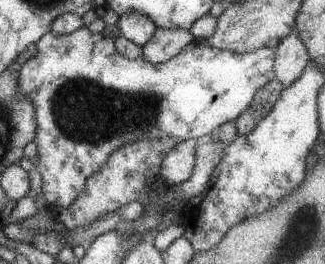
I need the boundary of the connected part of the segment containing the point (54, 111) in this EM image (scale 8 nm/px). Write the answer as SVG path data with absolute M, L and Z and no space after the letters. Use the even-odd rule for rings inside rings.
M85 25L77 28L70 34L58 34L53 31L47 32L34 44L37 46L37 55L25 61L21 66L18 77L18 88L22 96L29 98L34 103L36 121L36 136L34 137L34 141L37 144L37 156L35 158L36 169L42 177L43 197L45 197L49 209L53 212L64 212L64 210L77 199L77 196L83 193L88 177L98 172L107 163L109 156L111 156L115 150L139 140L173 138L176 139L177 142L184 142L191 138L194 140L205 138L224 123L239 117L239 115L246 110L246 107L249 107L251 101L253 101L257 90L268 81L275 79L274 59L276 53L273 48L259 48L252 52L243 52L240 54L232 52L231 50L220 50L211 46L206 46L205 44L191 42L175 57L169 59L169 61L153 65L142 57L131 59L124 56L119 53L115 42L109 36L103 36L102 33L92 34Z

